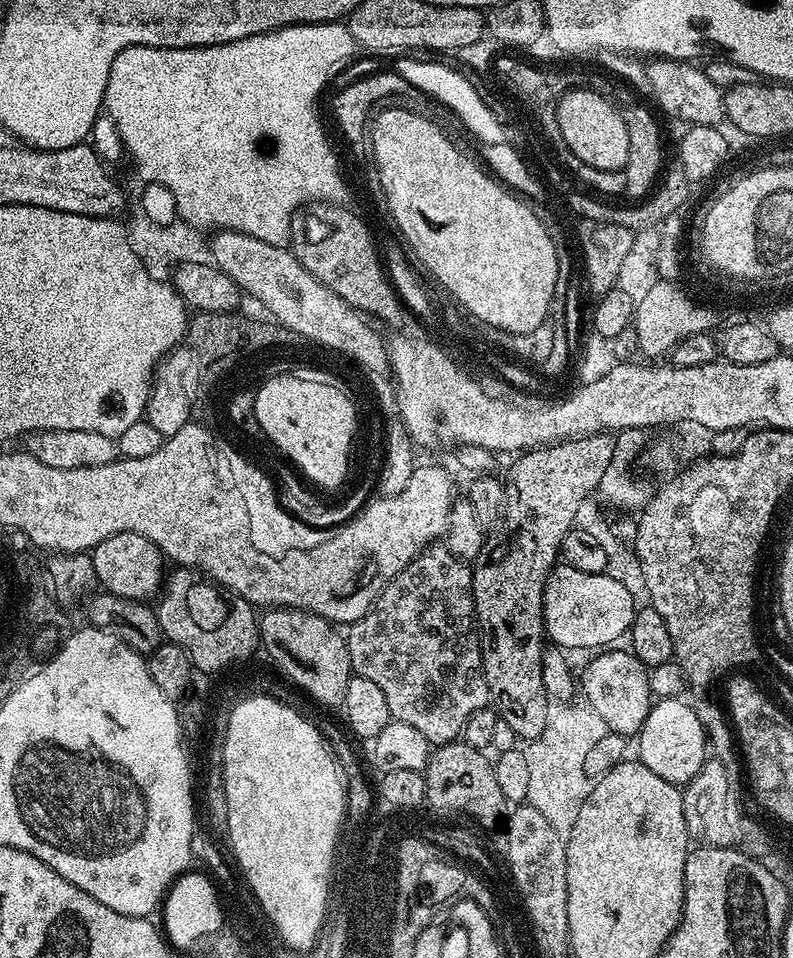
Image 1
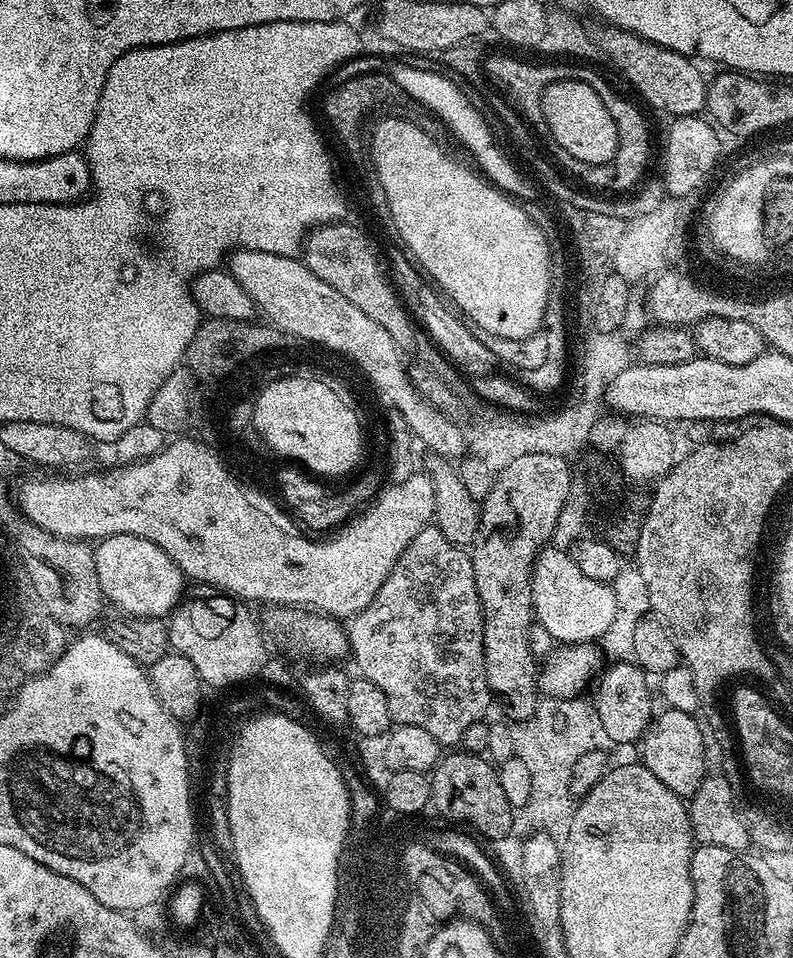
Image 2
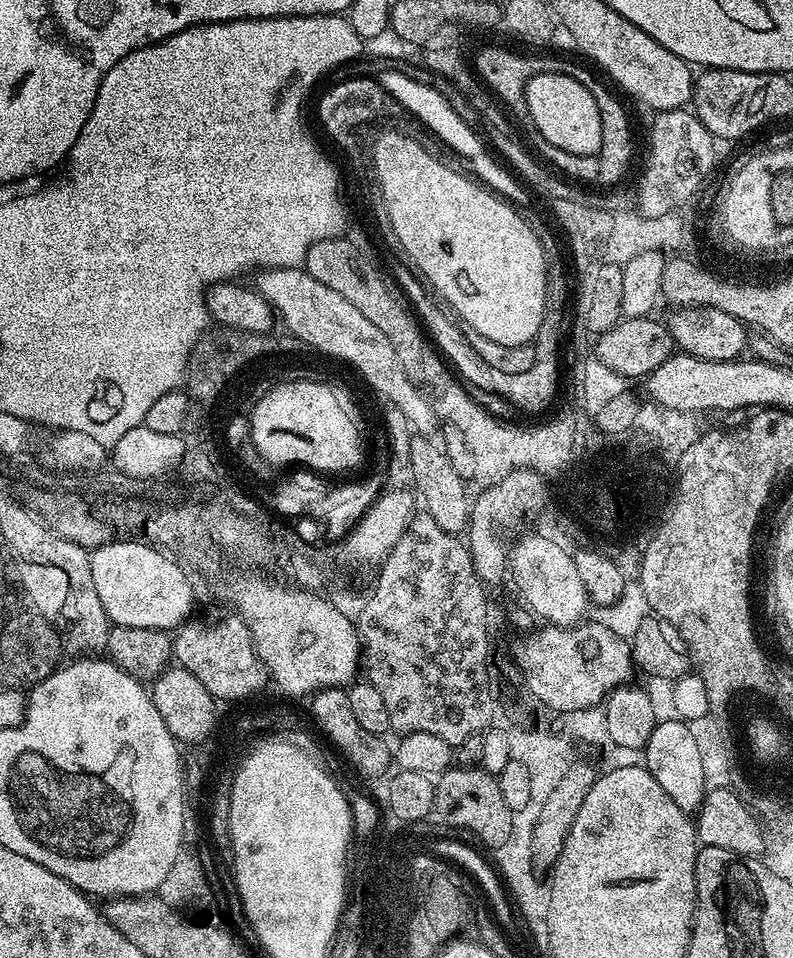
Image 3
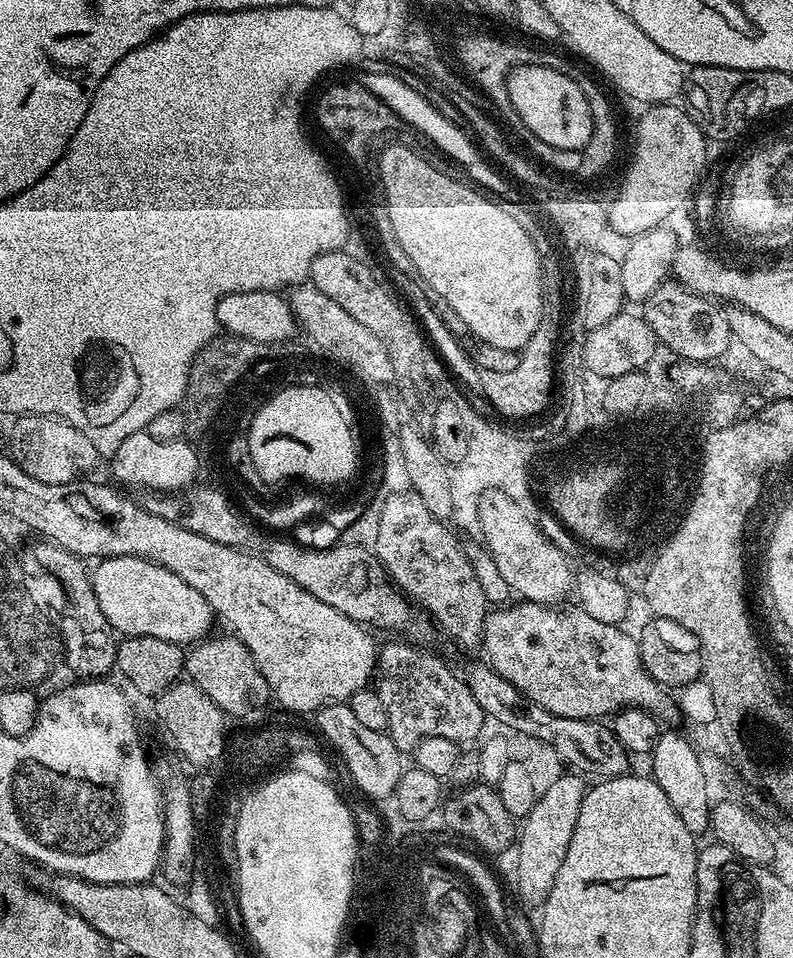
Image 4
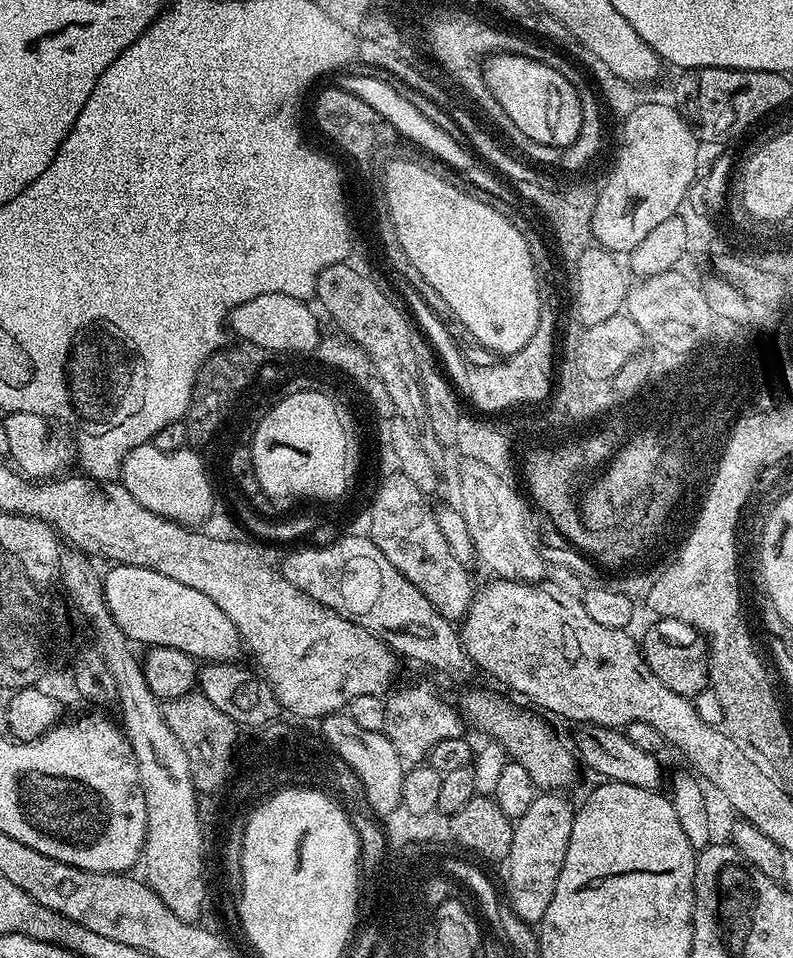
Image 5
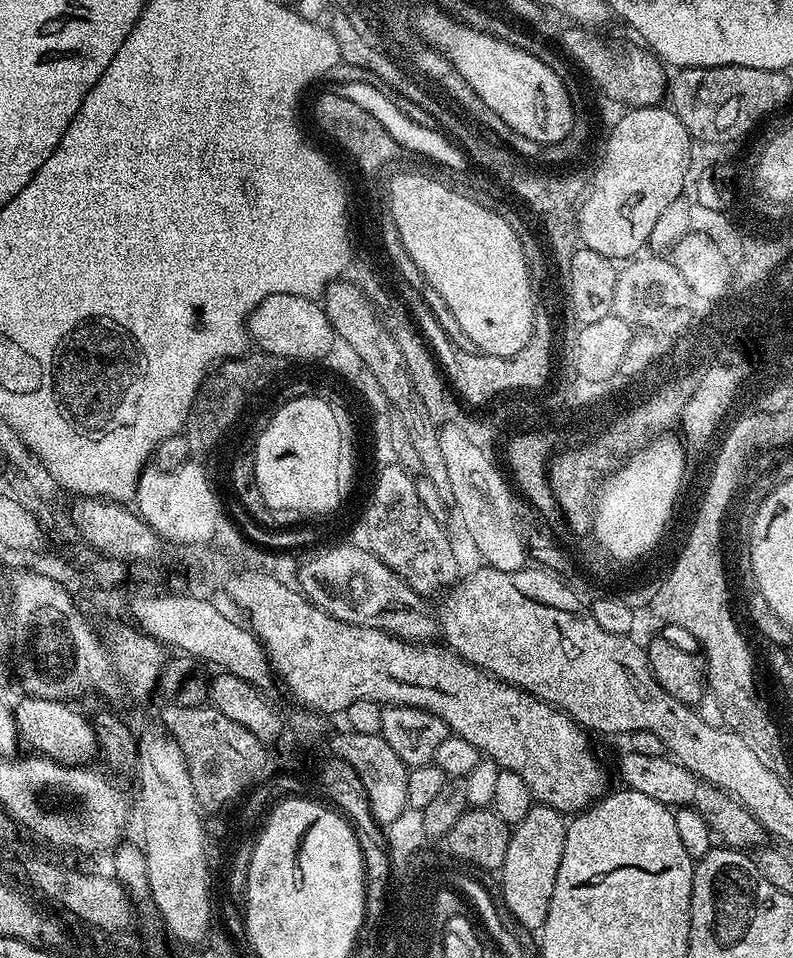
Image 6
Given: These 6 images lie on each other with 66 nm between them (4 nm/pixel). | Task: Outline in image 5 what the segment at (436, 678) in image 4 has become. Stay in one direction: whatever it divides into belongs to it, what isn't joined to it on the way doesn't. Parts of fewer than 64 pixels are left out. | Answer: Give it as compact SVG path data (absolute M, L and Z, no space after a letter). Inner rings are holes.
M408 684L405 688L398 688L389 691L384 701L386 726L383 733L390 738L390 742L394 742L394 750L398 750L398 754L409 765L416 766L427 761L428 751L438 746L438 742L465 735L465 721L452 713L451 706L436 693L434 685Z

